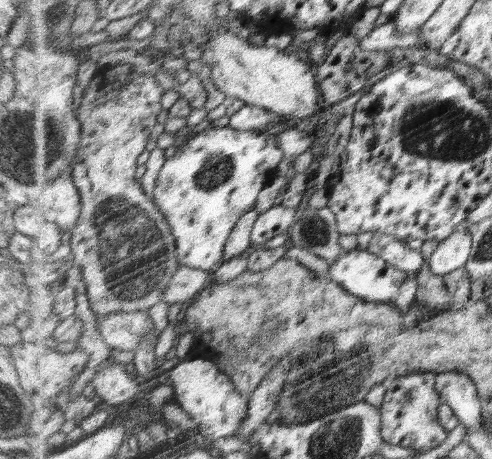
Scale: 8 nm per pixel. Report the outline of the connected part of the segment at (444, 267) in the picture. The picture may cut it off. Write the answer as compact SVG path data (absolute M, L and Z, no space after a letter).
M460 228L456 234L442 241L435 253L427 259L431 263L431 271L443 276L465 267L471 259L473 247L474 235L467 229Z

